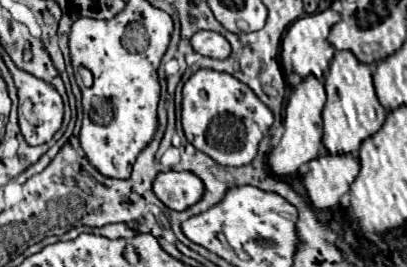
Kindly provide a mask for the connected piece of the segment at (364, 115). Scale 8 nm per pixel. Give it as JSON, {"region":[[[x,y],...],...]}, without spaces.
{"region":[[[339,51],[325,73],[325,91],[327,103],[323,109],[323,147],[333,155],[355,155],[361,141],[377,133],[385,119],[385,109],[379,105],[373,89],[371,67],[359,63],[351,51]]]}

